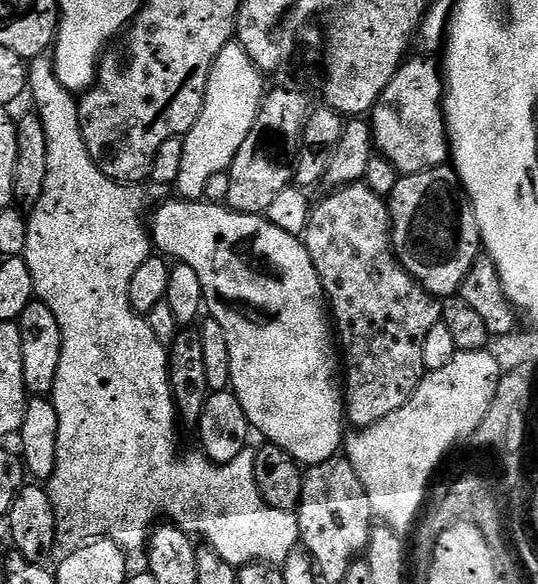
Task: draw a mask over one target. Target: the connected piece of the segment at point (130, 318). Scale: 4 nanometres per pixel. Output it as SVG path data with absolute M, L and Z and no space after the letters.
M49 56L35 58L28 63L28 67L28 89L31 94L33 90L33 102L37 105L34 106L35 113L41 117L41 123L47 132L47 180L43 184L43 196L39 196L37 205L32 207L31 213L28 215L27 248L23 257L25 263L31 268L34 295L40 301L45 302L47 308L51 308L51 312L55 312L55 320L59 320L59 328L61 329L61 360L51 395L52 404L57 409L57 415L60 416L61 436L57 441L57 473L47 482L57 512L57 536L60 545L62 547L69 546L67 548L80 548L88 546L90 542L96 542L98 539L109 538L125 547L126 551L144 551L151 531L162 519L165 519L180 526L190 536L196 536L198 539L200 539L199 537L206 538L209 541L206 542L208 549L215 551L224 562L232 566L240 568L254 564L268 564L280 567L293 555L294 550L302 545L301 529L296 513L271 508L263 501L256 488L229 491L201 490L200 480L189 478L189 466L187 463L181 462L181 454L177 451L179 411L176 402L173 400L173 386L169 382L169 350L155 336L155 332L151 332L148 321L142 315L133 311L131 304L131 280L135 276L135 272L139 272L139 268L143 268L143 264L155 250L151 241L151 230L146 222L147 215L150 213L149 198L145 195L144 190L146 187L141 184L115 182L95 164L95 160L85 143L85 137L81 134L78 99L75 97L74 91L68 90L61 83L57 75L57 67L54 65L54 59Z

